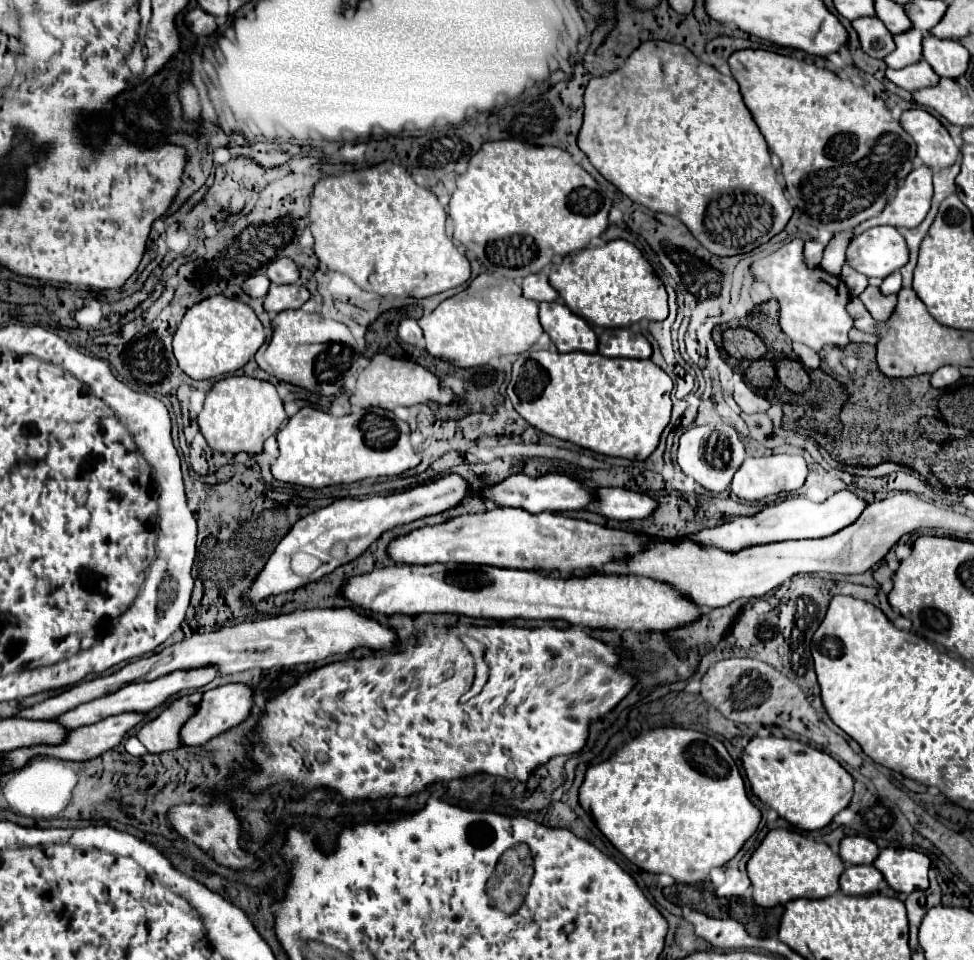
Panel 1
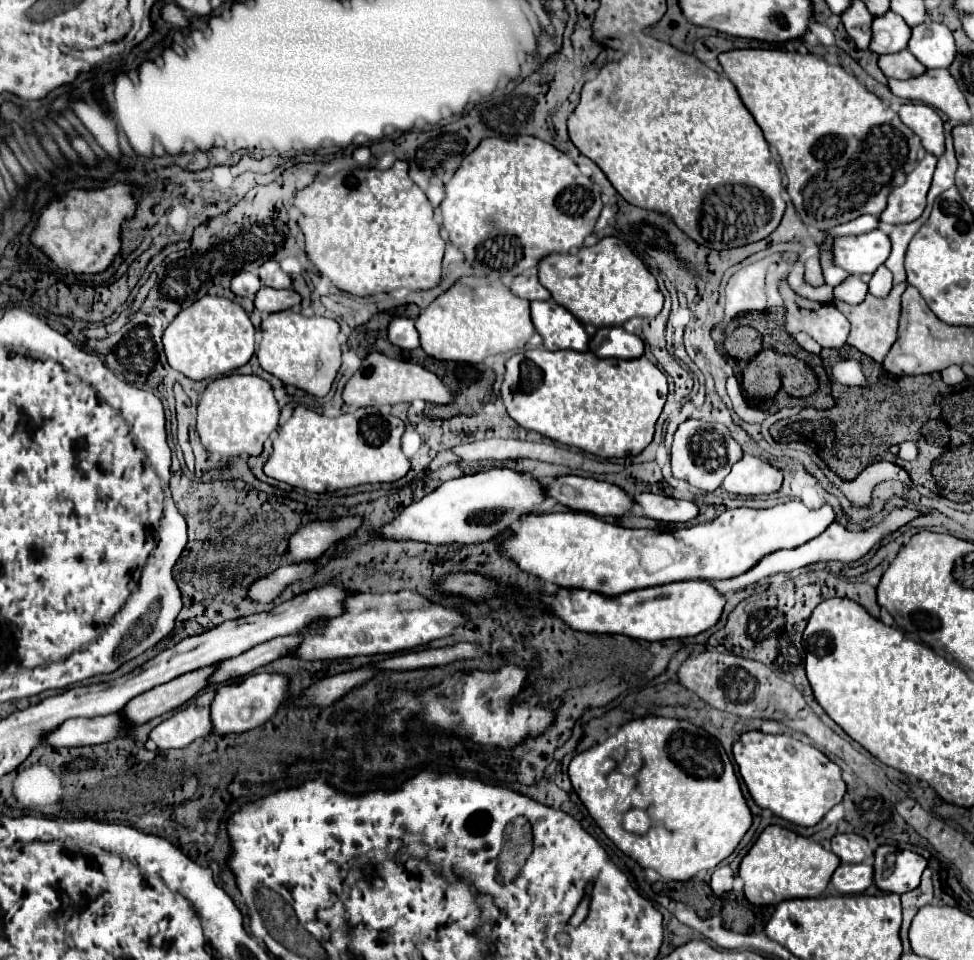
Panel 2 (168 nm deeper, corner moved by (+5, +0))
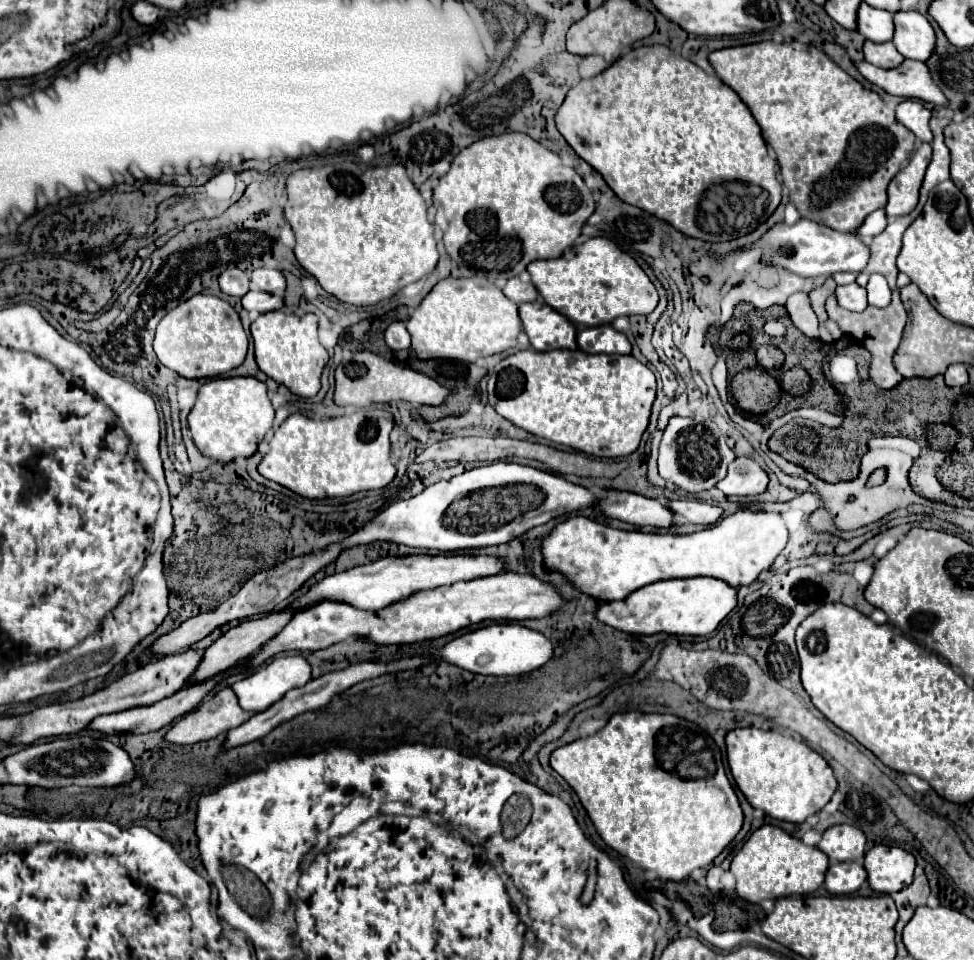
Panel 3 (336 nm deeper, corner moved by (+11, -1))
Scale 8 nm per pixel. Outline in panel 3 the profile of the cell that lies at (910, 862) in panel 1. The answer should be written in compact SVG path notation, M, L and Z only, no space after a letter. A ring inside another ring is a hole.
M881 844L865 854L865 870L873 892L893 894L911 884L915 858L899 846Z

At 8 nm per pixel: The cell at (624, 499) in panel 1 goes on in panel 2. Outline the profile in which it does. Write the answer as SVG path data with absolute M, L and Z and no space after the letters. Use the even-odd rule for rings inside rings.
M641 493L631 497L633 497L633 503L641 507L643 517L649 517L649 519L677 523L677 521L689 521L697 515L697 507L691 501L677 501L677 499L661 497L653 493Z

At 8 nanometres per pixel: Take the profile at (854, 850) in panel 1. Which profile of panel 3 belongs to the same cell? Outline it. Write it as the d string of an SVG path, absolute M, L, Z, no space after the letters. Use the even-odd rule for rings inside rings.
M835 824L823 832L817 846L829 856L831 862L863 862L865 834L857 826Z

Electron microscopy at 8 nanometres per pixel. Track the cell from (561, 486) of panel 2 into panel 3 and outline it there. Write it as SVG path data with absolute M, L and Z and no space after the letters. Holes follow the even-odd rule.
M609 490L607 496L597 504L607 516L619 518L633 526L653 526L653 528L669 528L677 524L673 520L671 508L661 500L645 498L633 492L617 492Z

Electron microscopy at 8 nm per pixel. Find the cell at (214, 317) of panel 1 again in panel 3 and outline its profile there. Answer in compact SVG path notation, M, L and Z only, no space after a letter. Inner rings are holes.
M195 294L165 314L153 340L159 362L183 378L213 378L241 366L247 356L247 344L247 334L233 306L205 294Z

